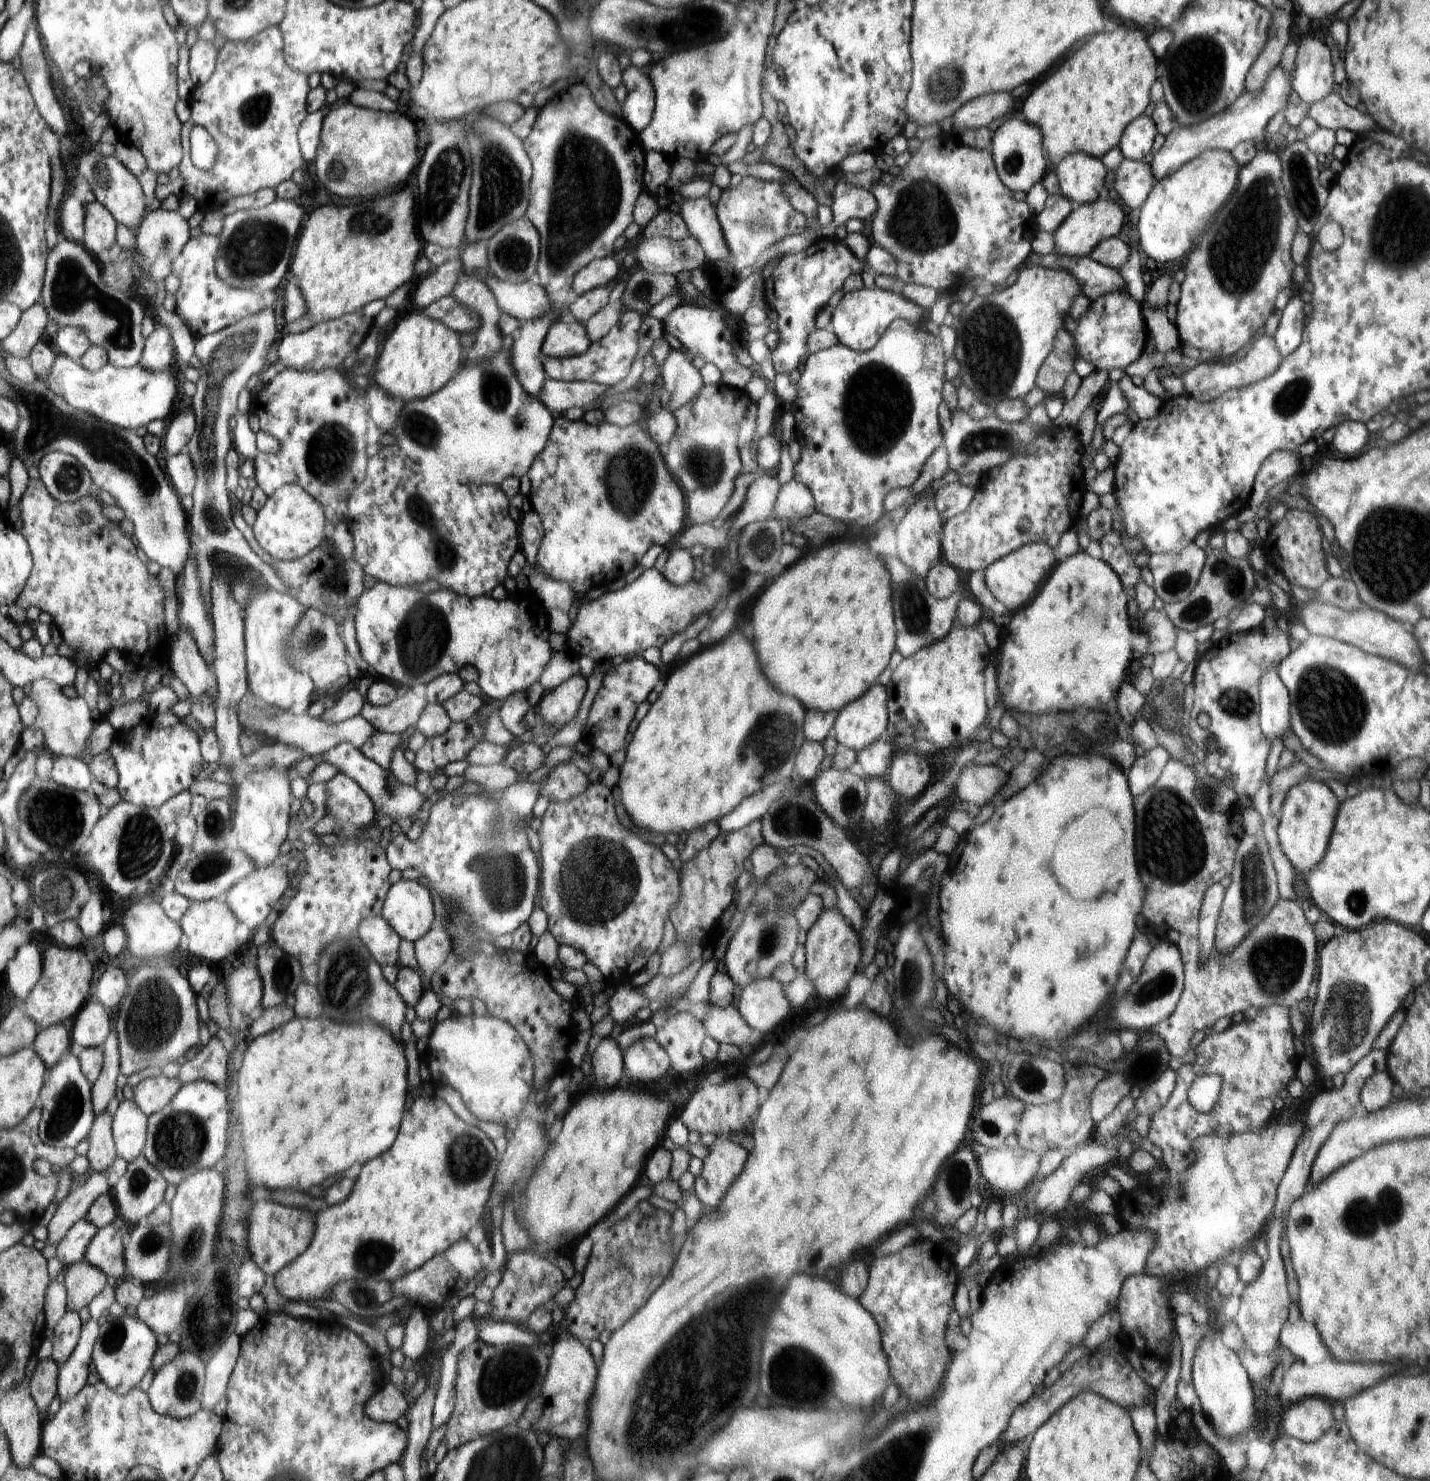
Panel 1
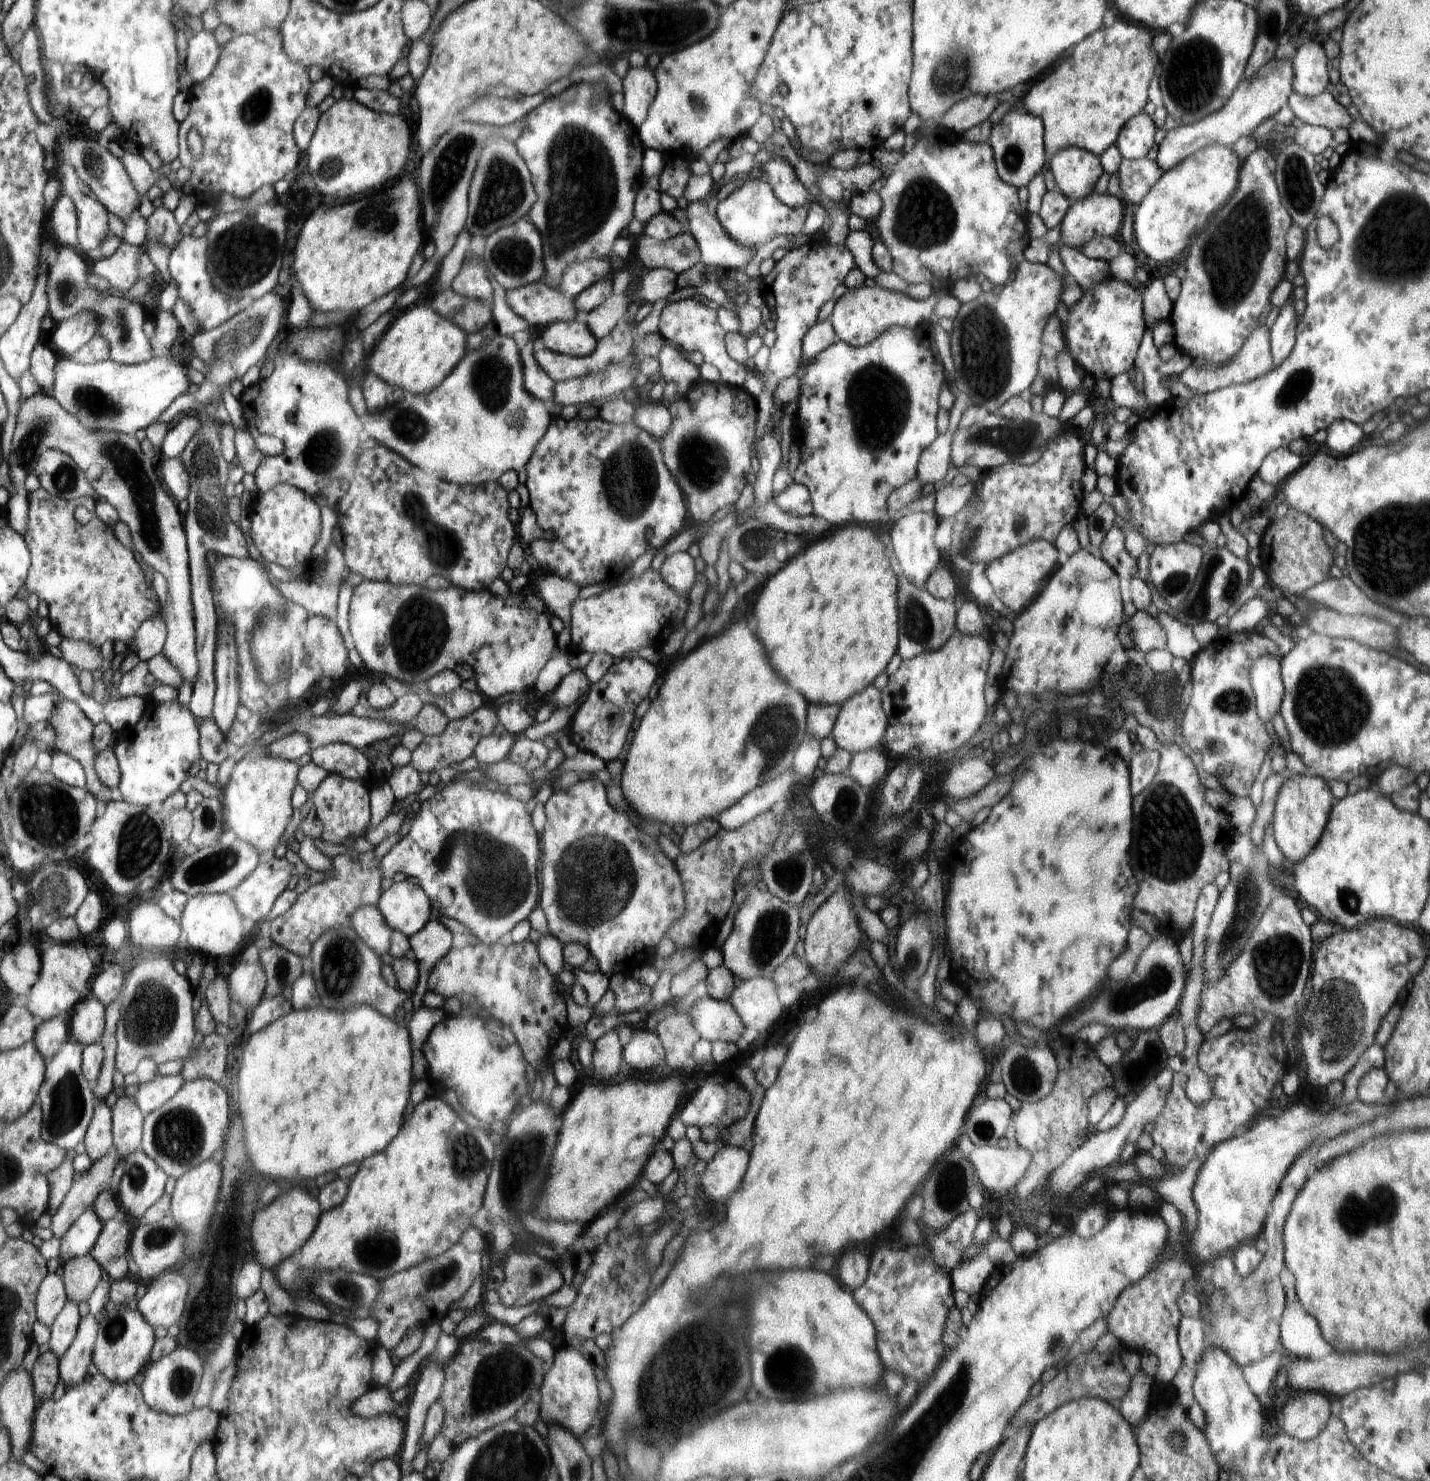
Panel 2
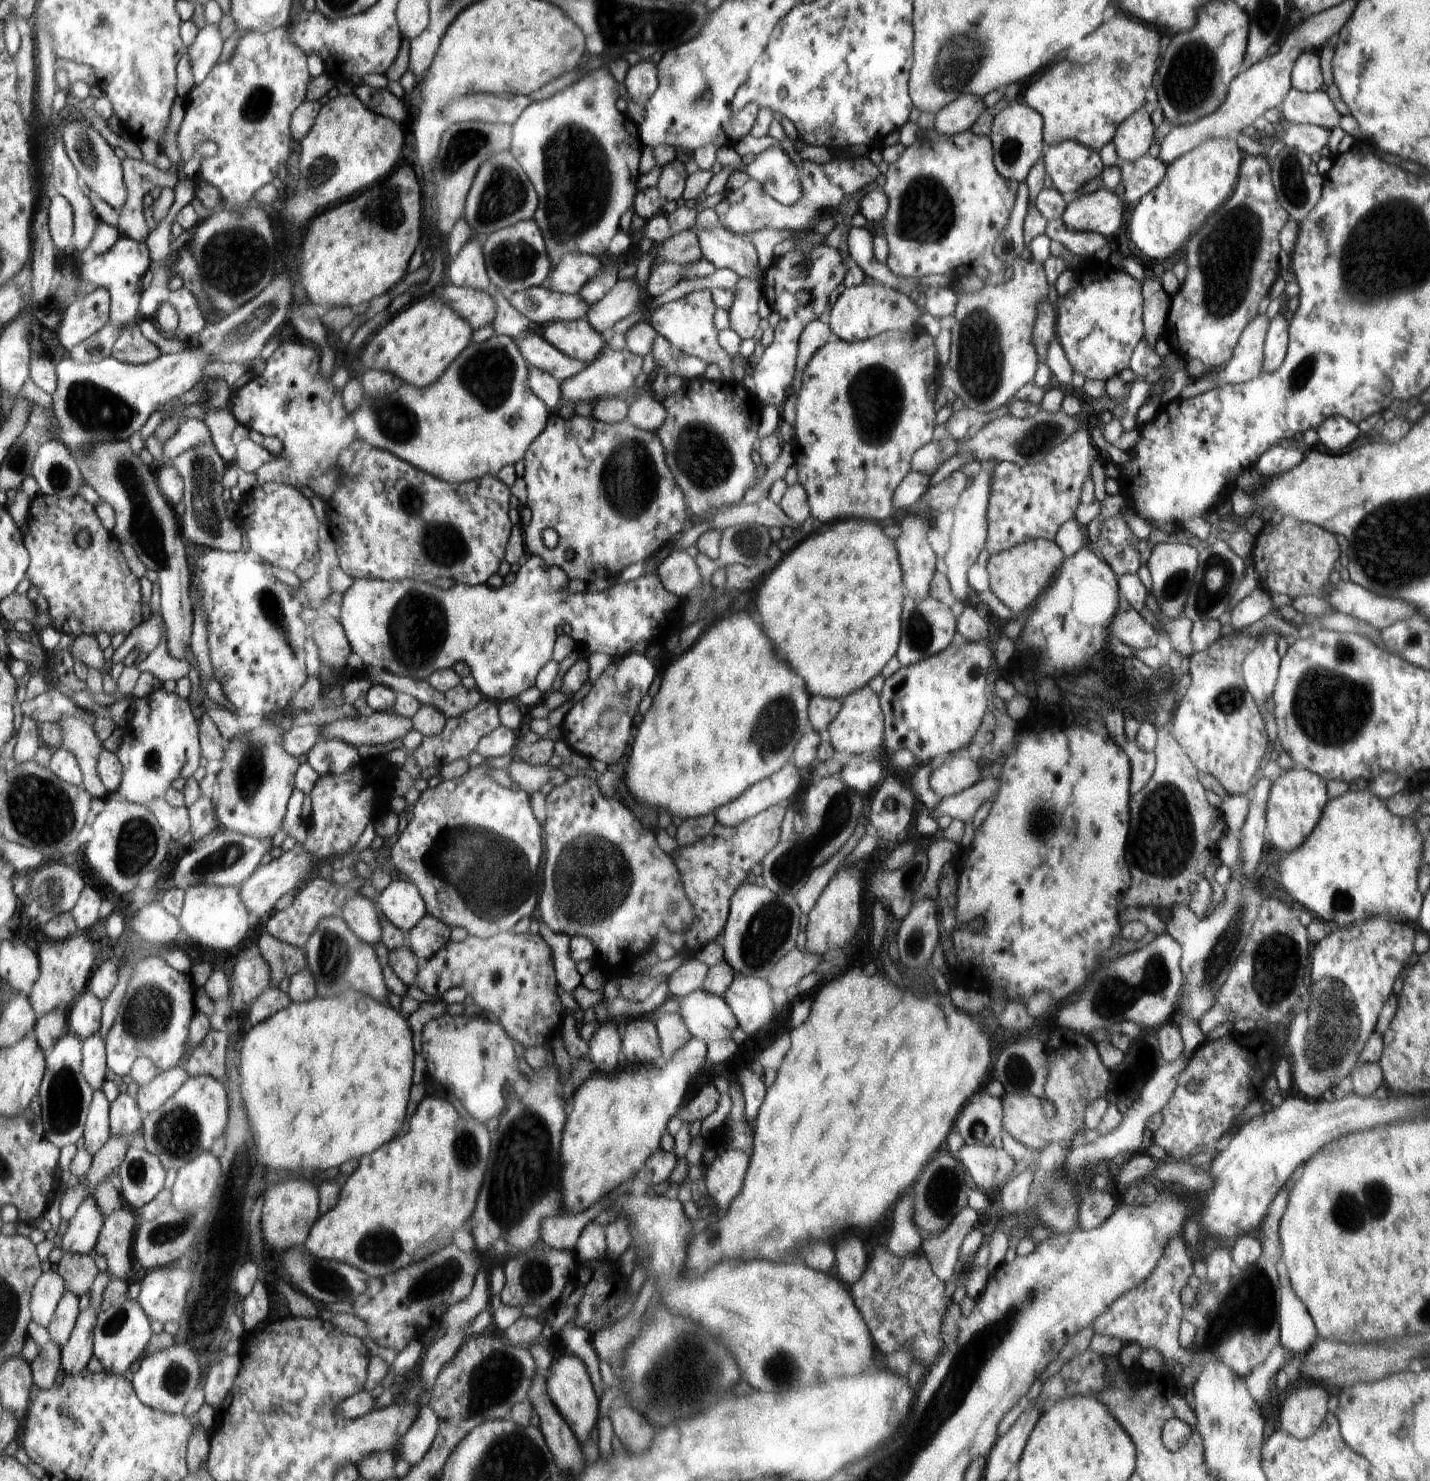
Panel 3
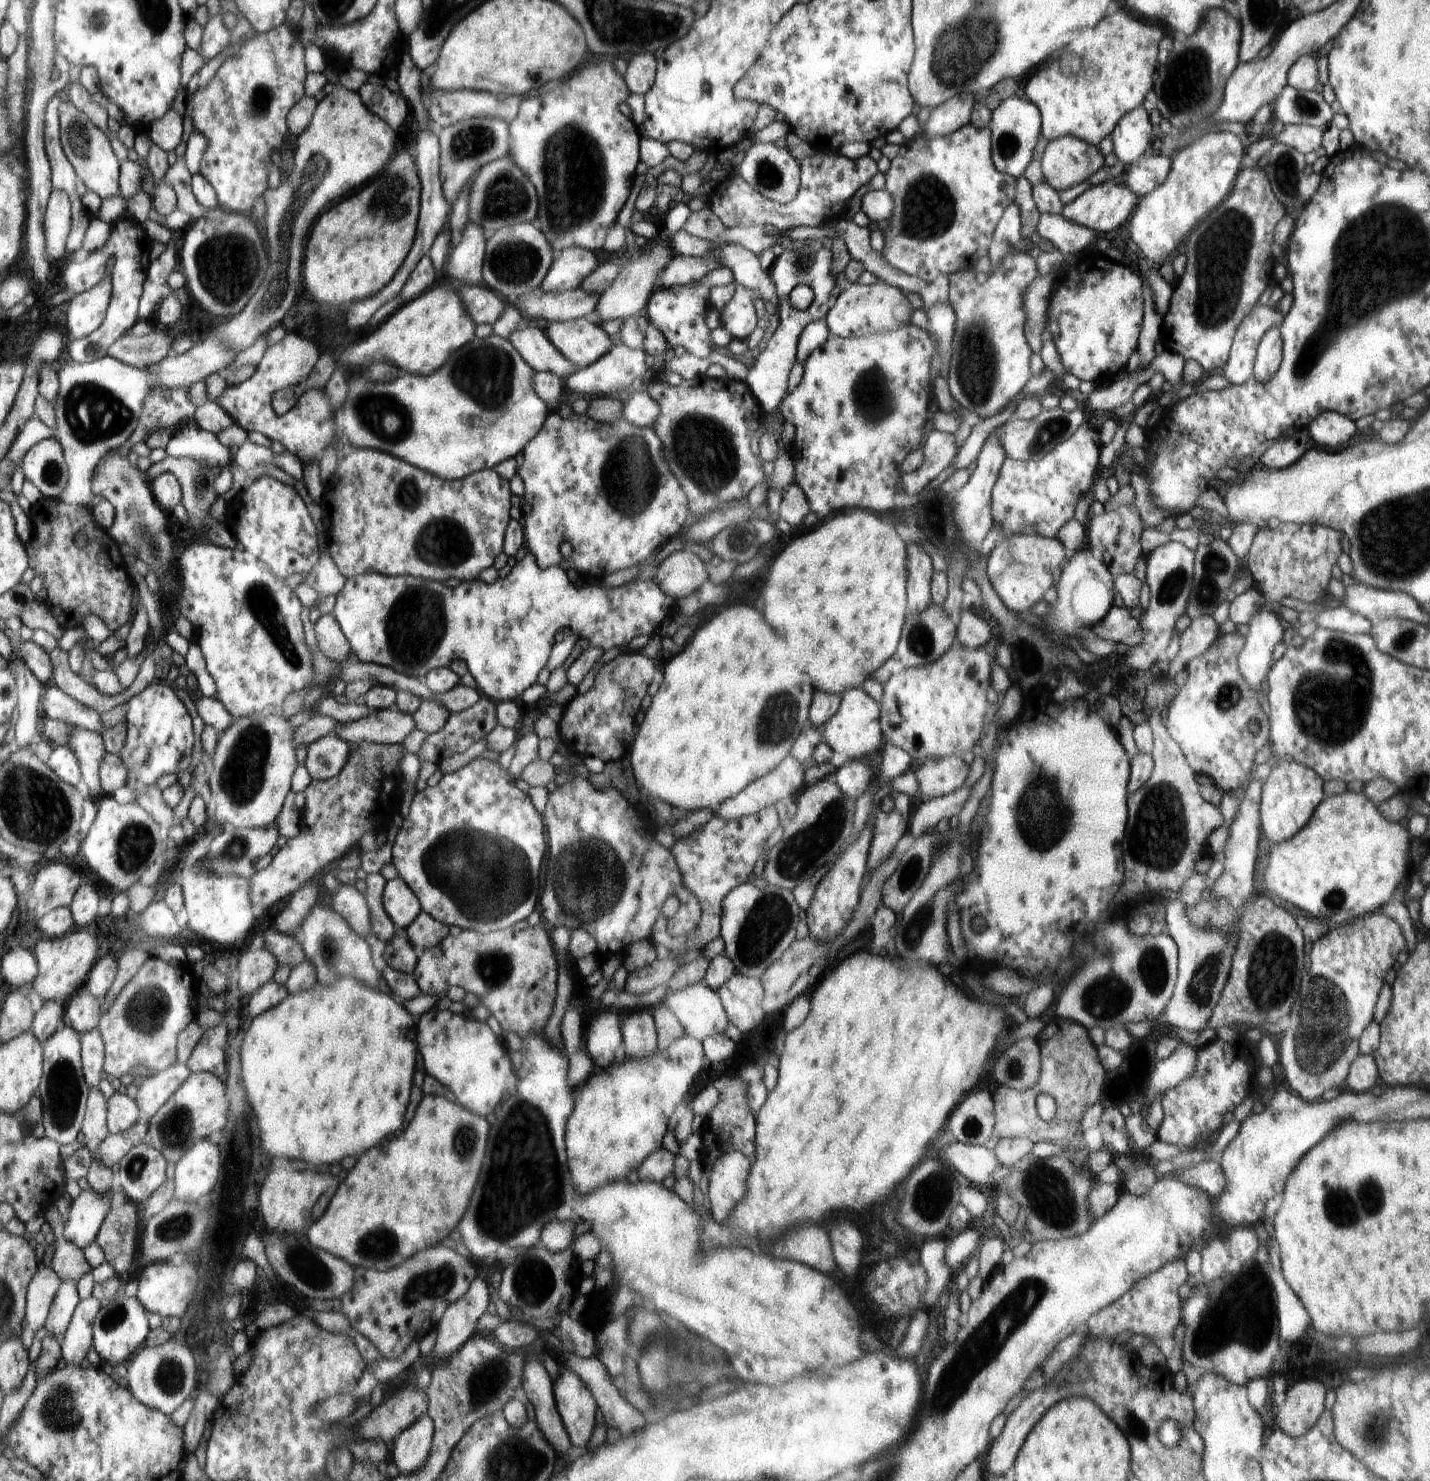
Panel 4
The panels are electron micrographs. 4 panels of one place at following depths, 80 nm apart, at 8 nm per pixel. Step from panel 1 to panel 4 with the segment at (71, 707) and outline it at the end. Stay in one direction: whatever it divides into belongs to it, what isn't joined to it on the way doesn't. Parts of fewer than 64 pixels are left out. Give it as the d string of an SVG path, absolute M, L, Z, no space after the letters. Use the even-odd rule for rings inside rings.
M76 727L70 746L80 758L83 780L90 788L91 797L101 800L106 795L101 778L101 767L109 754L105 739L98 732Z

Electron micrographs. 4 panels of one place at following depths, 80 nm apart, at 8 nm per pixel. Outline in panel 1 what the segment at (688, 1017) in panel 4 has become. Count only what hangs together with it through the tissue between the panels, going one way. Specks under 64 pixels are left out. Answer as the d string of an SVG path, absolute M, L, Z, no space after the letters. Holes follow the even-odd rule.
M730 1005L721 1009L720 1007L709 1008L708 1015L704 1019L704 1028L708 1034L719 1043L734 1045L739 1048L747 1041L753 1032L747 1021L740 1016L739 1009Z

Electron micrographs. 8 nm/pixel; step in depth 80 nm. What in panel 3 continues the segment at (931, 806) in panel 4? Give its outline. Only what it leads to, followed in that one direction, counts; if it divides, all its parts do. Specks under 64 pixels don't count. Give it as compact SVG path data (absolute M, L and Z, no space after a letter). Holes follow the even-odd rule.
M998 777L980 779L978 783L972 784L970 788L954 794L954 796L942 798L935 810L929 812L930 817L937 820L941 816L951 816L953 819L962 820L966 826L966 834L959 841L958 848L966 850L968 855L975 833L973 818L976 811L984 802L993 801L996 794L998 794Z

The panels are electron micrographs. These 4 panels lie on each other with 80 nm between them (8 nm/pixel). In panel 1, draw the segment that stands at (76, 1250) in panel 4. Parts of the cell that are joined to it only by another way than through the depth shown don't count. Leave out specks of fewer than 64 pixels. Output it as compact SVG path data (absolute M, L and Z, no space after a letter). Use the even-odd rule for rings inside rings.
M87 1260L73 1267L66 1268L68 1292L68 1306L70 1311L82 1312L90 1306L97 1296L100 1296L108 1286L107 1274Z

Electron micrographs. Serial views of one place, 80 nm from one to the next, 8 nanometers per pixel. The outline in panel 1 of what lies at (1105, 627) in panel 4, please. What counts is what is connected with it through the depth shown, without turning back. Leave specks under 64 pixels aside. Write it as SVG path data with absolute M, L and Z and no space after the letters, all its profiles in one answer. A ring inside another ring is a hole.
M1152 608L1146 611L1143 623L1148 624L1148 628L1152 630L1152 640L1148 646L1148 652L1155 655L1156 652L1164 652L1175 648L1177 641L1177 626L1162 611Z

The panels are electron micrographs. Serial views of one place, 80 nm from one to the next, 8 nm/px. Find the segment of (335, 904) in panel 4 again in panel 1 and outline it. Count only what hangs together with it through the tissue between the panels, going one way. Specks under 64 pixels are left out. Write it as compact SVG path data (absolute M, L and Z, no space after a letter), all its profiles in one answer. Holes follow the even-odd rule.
M366 917L359 924L359 939L365 944L372 958L382 967L400 964L399 946L401 938L384 920L384 917Z

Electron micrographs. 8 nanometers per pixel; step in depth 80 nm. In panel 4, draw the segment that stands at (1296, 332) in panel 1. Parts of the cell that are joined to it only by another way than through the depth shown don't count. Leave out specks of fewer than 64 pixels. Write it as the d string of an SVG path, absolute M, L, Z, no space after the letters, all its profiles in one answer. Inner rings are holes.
M1274 326L1262 336L1254 360L1253 378L1266 383L1278 371L1282 363L1282 336L1278 326Z

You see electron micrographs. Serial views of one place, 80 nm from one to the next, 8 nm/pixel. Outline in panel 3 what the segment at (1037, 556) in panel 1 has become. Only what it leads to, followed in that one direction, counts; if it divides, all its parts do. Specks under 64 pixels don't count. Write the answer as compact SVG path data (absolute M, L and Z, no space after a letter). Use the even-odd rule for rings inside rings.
M1035 539L1016 544L1010 550L989 556L987 572L990 589L1004 606L1018 615L1018 612L1026 610L1044 592L1054 572L1061 568L1062 560L1063 550L1055 541Z

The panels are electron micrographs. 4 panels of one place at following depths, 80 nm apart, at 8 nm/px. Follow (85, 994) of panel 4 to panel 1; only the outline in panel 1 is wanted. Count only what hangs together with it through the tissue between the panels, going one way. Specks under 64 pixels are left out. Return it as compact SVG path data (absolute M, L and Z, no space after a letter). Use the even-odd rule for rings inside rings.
M97 998L87 1002L70 1026L73 1042L84 1048L104 1047L113 1031L106 1007Z

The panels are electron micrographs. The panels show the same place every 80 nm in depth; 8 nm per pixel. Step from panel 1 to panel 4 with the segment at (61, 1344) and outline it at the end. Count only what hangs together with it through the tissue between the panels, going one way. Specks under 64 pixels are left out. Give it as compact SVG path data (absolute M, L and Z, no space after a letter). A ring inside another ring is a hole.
M62 1280L62 1286L58 1290L58 1296L54 1300L54 1306L52 1306L52 1312L45 1327L51 1336L56 1336L62 1342L72 1324L76 1308L82 1302L77 1287L76 1282L72 1280Z

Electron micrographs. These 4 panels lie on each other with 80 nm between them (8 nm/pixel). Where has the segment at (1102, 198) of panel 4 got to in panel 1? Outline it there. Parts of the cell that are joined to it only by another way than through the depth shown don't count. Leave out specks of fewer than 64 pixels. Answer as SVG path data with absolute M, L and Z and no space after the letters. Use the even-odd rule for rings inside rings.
M1100 198L1095 203L1075 206L1066 222L1054 231L1054 252L1062 258L1068 260L1072 257L1089 257L1098 244L1103 240L1118 236L1124 224L1124 214L1122 208L1117 203Z

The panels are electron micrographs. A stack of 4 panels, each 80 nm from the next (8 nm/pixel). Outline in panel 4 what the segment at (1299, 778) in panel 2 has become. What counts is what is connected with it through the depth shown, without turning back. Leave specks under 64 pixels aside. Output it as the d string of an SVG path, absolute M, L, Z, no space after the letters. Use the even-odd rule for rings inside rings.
M1281 759L1277 766L1272 767L1269 777L1262 784L1260 792L1260 828L1264 842L1282 844L1296 836L1308 820L1312 818L1316 806L1325 799L1323 781L1310 768Z

